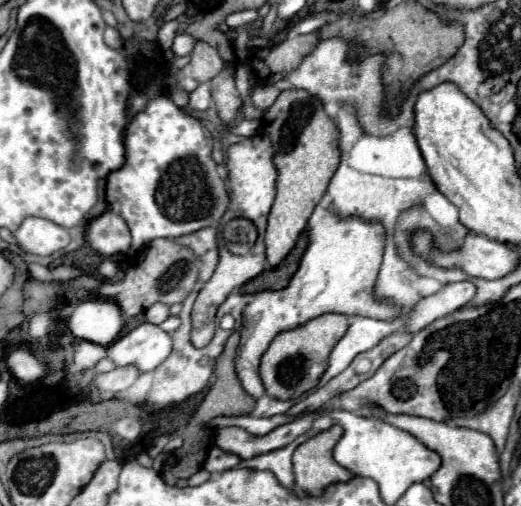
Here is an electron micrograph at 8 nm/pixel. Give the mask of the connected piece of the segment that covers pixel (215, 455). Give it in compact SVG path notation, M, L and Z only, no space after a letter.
M212 448L210 450L210 454L208 454L208 458L206 458L206 462L204 462L204 468L208 470L208 472L224 472L224 470L228 470L228 468L236 468L238 464L240 464L240 456L236 456L236 454L226 454L224 450L220 450L220 448Z

